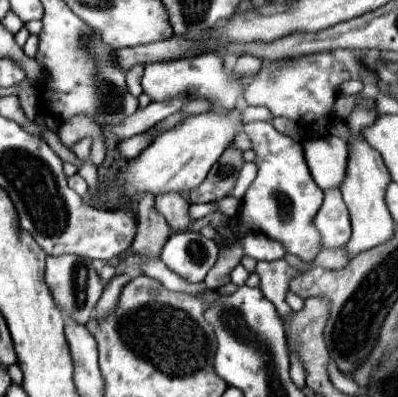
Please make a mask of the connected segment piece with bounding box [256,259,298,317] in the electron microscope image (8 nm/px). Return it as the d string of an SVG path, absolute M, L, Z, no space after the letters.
M284 259L280 261L258 261L256 273L260 277L260 291L266 295L270 303L274 303L280 317L286 317L292 313L288 303L284 301L288 291L288 281L298 275L294 267L290 267Z

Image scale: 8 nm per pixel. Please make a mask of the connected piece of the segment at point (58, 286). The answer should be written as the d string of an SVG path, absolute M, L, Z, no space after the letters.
M58 255L58 257L46 257L46 275L44 281L54 297L54 303L58 303L58 307L70 317L74 319L78 325L86 325L92 317L94 305L98 303L100 295L102 295L102 281L94 269L92 259L84 259L78 255Z

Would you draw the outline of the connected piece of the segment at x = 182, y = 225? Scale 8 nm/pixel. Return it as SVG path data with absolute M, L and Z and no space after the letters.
M166 193L166 195L158 195L158 211L162 211L162 215L166 215L166 221L172 229L186 229L190 227L190 217L186 215L190 203L184 201L178 193Z

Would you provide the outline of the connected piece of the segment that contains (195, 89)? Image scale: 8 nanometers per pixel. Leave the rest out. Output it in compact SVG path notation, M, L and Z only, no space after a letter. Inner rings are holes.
M204 53L196 57L186 57L186 59L170 59L170 61L160 61L160 63L150 63L144 69L142 77L142 89L152 101L162 101L178 93L194 93L196 97L206 97L214 105L220 105L224 109L234 109L240 101L240 95L244 87L250 81L236 79L234 75L224 71L222 55L218 53ZM208 61L208 63L206 63Z

